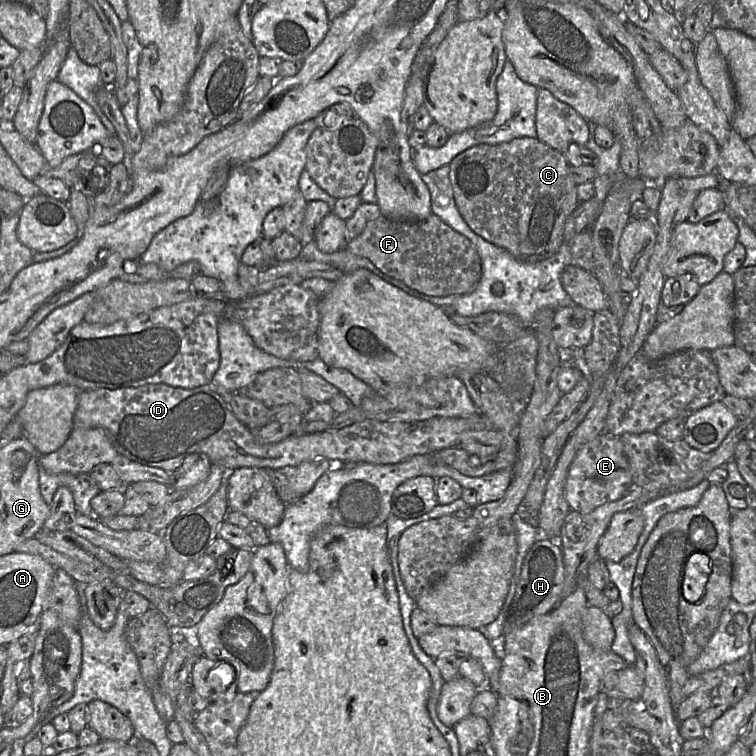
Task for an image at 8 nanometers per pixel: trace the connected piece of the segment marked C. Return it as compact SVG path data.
M521 137L496 145L470 147L453 158L449 167L456 206L476 234L525 263L548 259L564 244L564 227L577 206L577 191L569 163L560 151L537 138Z

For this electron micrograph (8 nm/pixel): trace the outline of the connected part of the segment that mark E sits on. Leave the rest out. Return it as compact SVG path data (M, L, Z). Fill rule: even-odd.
M601 433L575 454L567 470L564 493L570 510L588 514L605 503L619 500L632 485L629 462L620 438Z

